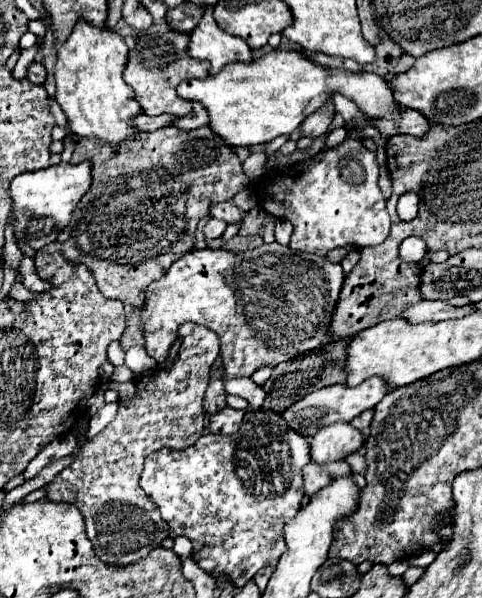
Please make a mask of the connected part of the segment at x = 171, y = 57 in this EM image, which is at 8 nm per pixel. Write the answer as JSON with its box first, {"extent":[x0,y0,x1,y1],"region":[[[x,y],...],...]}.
{"extent":[125,31,209,117],"region":[[[175,31],[165,33],[145,33],[137,39],[135,49],[129,51],[129,61],[125,69],[125,81],[133,89],[135,101],[141,105],[145,115],[177,115],[185,117],[191,111],[191,103],[177,95],[177,85],[185,79],[205,79],[209,73],[203,73],[203,61],[197,61],[187,55],[189,35],[177,35]]]}

